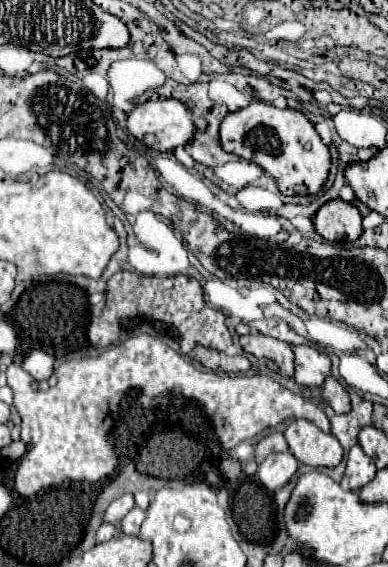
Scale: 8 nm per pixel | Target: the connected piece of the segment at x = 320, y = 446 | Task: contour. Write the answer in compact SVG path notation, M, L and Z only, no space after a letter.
M294 420L284 430L290 452L308 466L334 468L342 460L342 446L336 436L322 432L308 420Z

